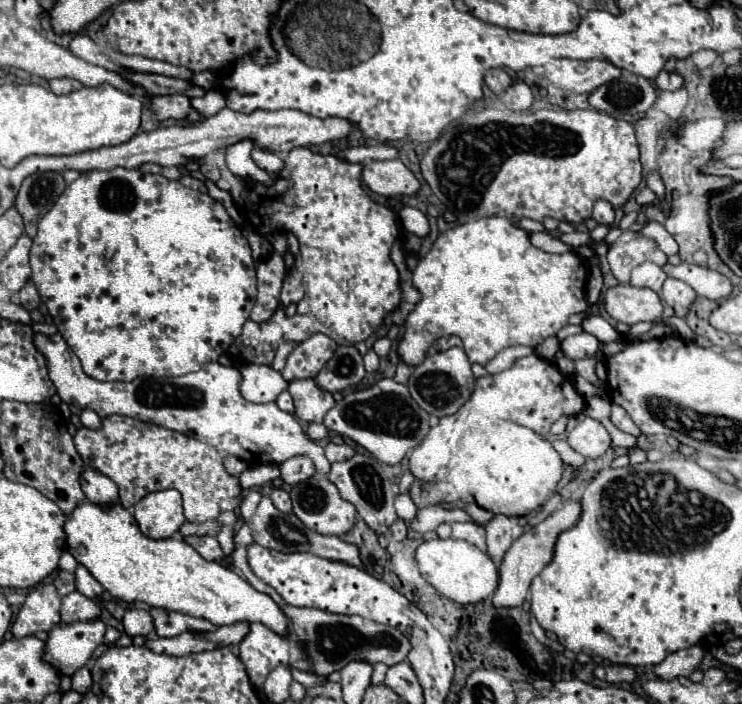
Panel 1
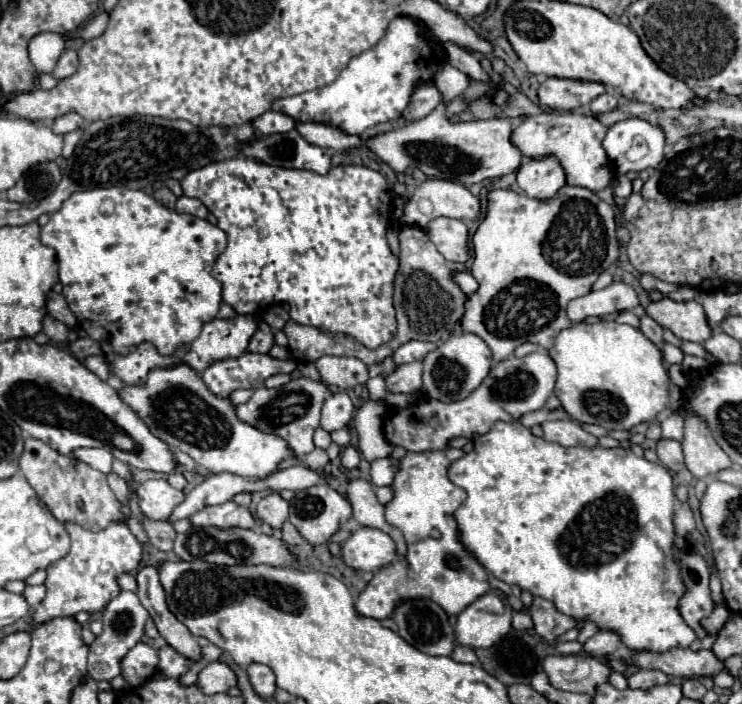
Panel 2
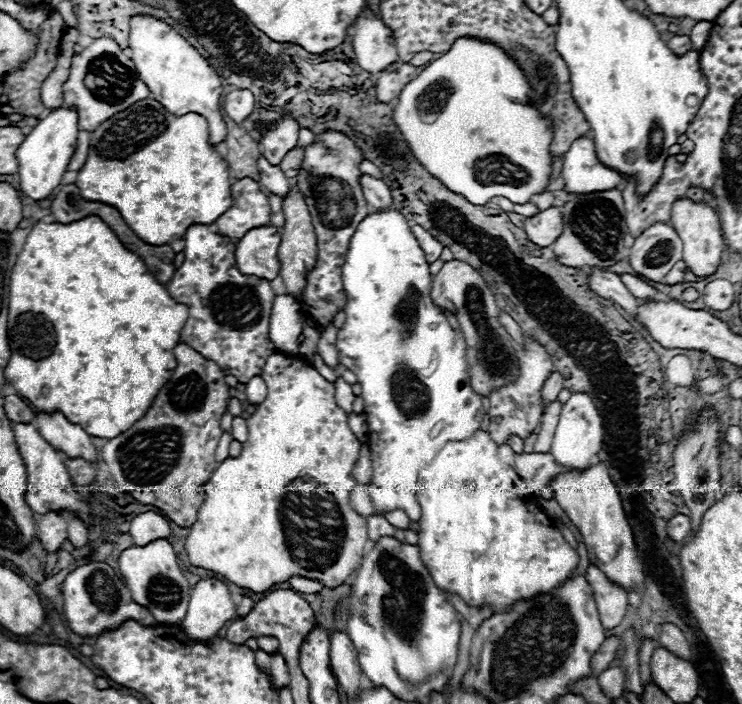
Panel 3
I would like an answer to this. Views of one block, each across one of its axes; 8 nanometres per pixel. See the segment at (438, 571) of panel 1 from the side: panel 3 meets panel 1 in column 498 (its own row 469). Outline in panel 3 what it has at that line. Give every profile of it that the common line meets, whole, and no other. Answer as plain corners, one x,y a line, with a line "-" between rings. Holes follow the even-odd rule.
586,392
572,394
570,400
562,404
562,412
560,412
560,420
556,426
550,454
554,456
558,464
562,464
568,470
584,470
584,466
592,464
590,458
600,452
602,442
604,442
604,426
592,398

